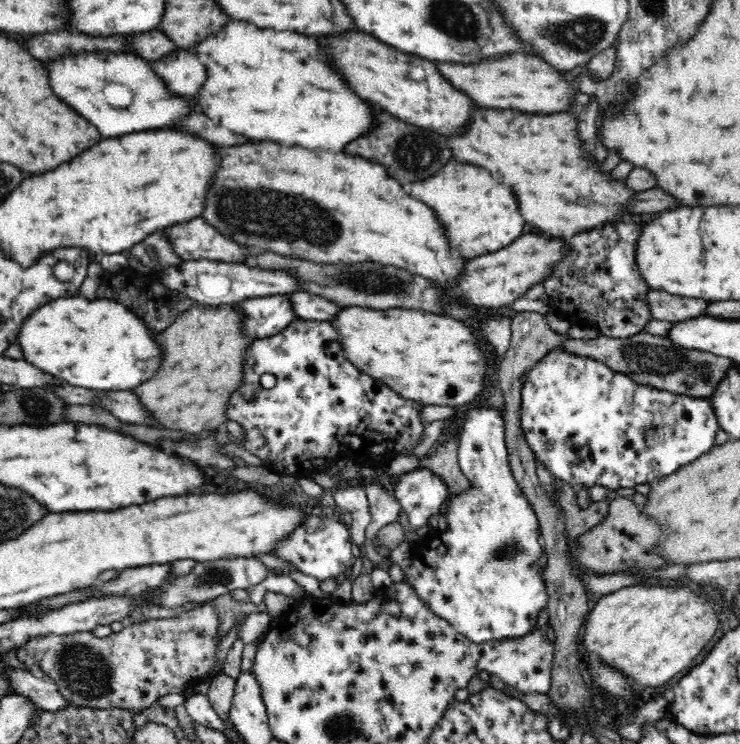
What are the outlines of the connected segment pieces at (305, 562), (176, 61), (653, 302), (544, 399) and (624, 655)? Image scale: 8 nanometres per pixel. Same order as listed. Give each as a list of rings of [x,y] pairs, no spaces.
[[[310,514],[300,528],[296,528],[292,534],[288,534],[288,538],[282,538],[278,542],[278,548],[272,550],[272,554],[290,560],[298,568],[298,572],[314,576],[316,580],[324,582],[324,580],[336,580],[338,576],[350,572],[354,564],[352,542],[354,542],[352,530],[342,520],[334,522],[326,516]]]
[[[178,48],[174,54],[168,54],[152,64],[154,72],[162,76],[168,90],[174,94],[196,96],[200,86],[204,86],[204,64],[196,62],[196,56],[190,50]]]
[[[656,290],[648,292],[648,300],[654,312],[654,320],[668,320],[674,324],[706,318],[712,306],[712,302],[706,302],[704,298],[684,298]]]
[[[552,350],[550,354],[546,354],[536,366],[532,366],[530,372],[526,372],[526,384],[522,386],[522,408],[520,408],[520,426],[526,432],[526,440],[530,444],[530,448],[538,454],[540,462],[546,466],[546,470],[550,470],[550,474],[566,480],[570,486],[606,486],[610,490],[618,490],[618,488],[634,488],[636,484],[652,484],[658,482],[662,478],[668,478],[670,474],[674,474],[676,470],[684,468],[690,462],[696,462],[700,456],[704,456],[706,452],[710,452],[714,448],[718,430],[722,430],[722,426],[718,424],[718,416],[714,412],[714,406],[710,400],[706,398],[694,398],[690,394],[686,396],[678,396],[666,390],[658,390],[654,386],[644,386],[644,384],[636,384],[632,378],[628,378],[626,374],[614,372],[610,370],[604,362],[596,360],[596,358],[586,358],[586,356],[578,356],[572,352],[564,352],[564,350]]]
[[[620,588],[604,598],[588,614],[580,636],[580,652],[600,658],[624,674],[630,686],[658,688],[674,676],[686,676],[686,666],[704,644],[712,640],[718,620],[706,596],[698,598],[688,588]]]

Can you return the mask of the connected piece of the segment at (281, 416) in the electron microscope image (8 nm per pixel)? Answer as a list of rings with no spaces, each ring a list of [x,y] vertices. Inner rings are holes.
[[[296,320],[286,330],[282,330],[280,334],[264,338],[264,340],[256,340],[254,344],[250,344],[248,350],[246,350],[246,354],[244,354],[244,362],[246,362],[246,378],[240,384],[240,390],[236,390],[232,394],[232,398],[230,398],[230,402],[228,402],[228,418],[236,420],[242,426],[242,430],[244,430],[244,444],[242,446],[250,454],[258,456],[262,460],[262,464],[264,464],[266,470],[270,470],[274,474],[280,474],[280,476],[294,476],[294,478],[300,480],[300,478],[312,478],[314,474],[316,476],[324,476],[326,468],[332,468],[338,458],[346,458],[350,462],[358,462],[362,468],[386,468],[398,456],[418,456],[418,454],[422,454],[416,448],[422,444],[422,436],[426,434],[426,422],[422,420],[422,408],[424,408],[424,404],[400,396],[398,392],[394,392],[390,386],[386,386],[378,378],[362,374],[348,360],[348,356],[344,354],[342,336],[334,328],[334,324],[330,324],[330,322],[316,322],[316,320]],[[264,374],[272,374],[276,378],[276,384],[272,388],[268,388],[268,390],[260,386],[260,378]]]

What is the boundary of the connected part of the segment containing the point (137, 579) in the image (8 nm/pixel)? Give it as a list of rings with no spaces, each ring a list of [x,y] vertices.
[[[170,564],[164,566],[138,566],[126,568],[108,582],[96,582],[86,588],[90,600],[102,600],[110,596],[140,596],[150,588],[158,588],[170,572]]]

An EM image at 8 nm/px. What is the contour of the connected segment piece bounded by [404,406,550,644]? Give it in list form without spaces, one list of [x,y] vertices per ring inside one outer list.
[[[472,408],[468,414],[458,446],[458,464],[462,474],[470,480],[472,488],[464,494],[456,494],[448,502],[448,510],[442,514],[446,528],[442,532],[434,532],[434,538],[422,538],[418,544],[412,544],[412,558],[408,568],[404,568],[404,584],[412,586],[424,606],[432,610],[438,618],[450,622],[460,634],[464,634],[470,642],[500,642],[522,638],[530,634],[536,626],[536,620],[542,610],[548,608],[548,590],[542,568],[542,552],[540,544],[540,520],[536,510],[530,506],[524,496],[516,476],[512,476],[512,466],[508,464],[508,448],[506,448],[506,432],[504,418],[488,408]]]

